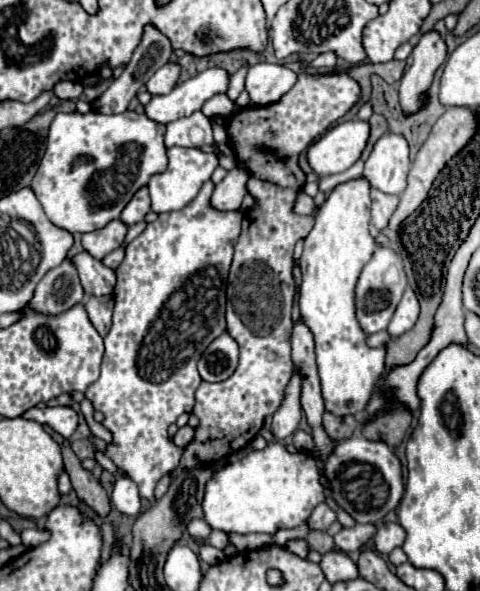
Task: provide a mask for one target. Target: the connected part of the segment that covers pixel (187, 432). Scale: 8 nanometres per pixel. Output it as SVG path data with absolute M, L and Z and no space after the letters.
M189 425L181 427L181 429L177 431L177 435L175 435L175 445L177 445L177 447L185 447L187 443L193 441L193 435L195 435L195 429L193 429L193 427L189 427Z

